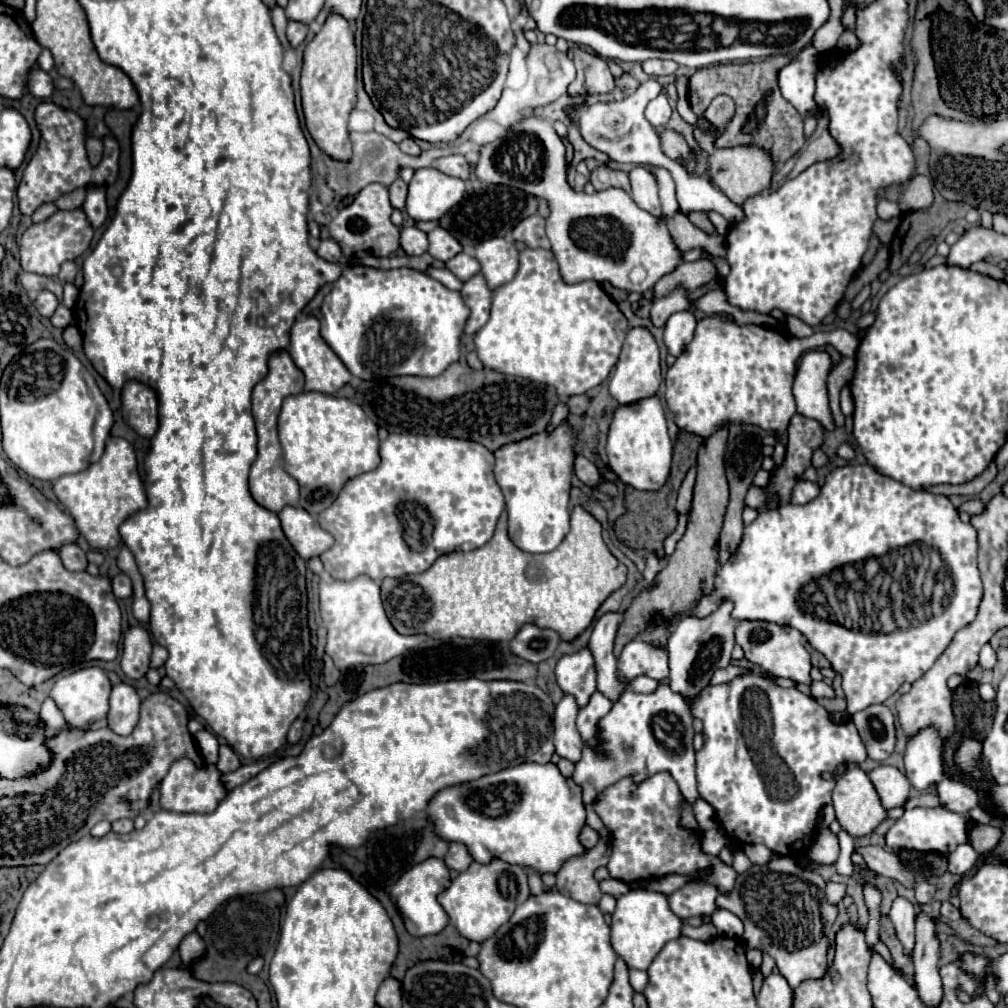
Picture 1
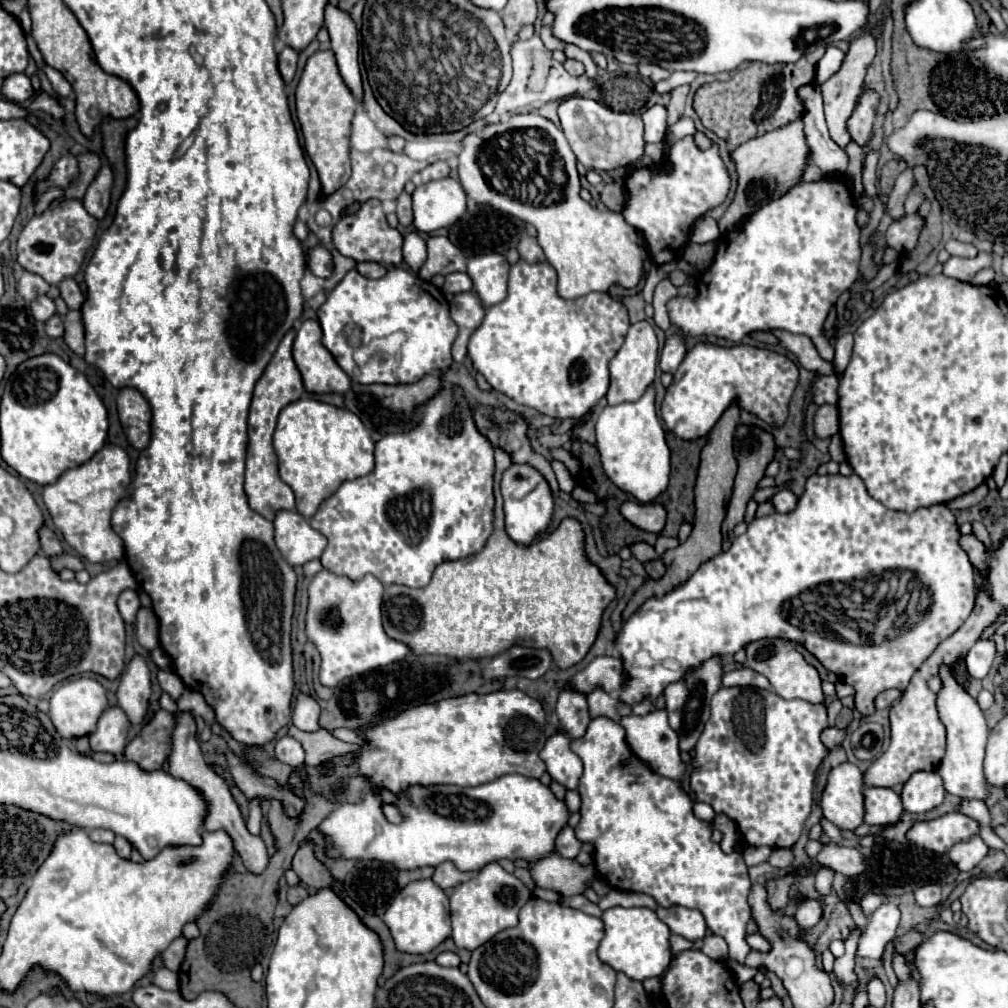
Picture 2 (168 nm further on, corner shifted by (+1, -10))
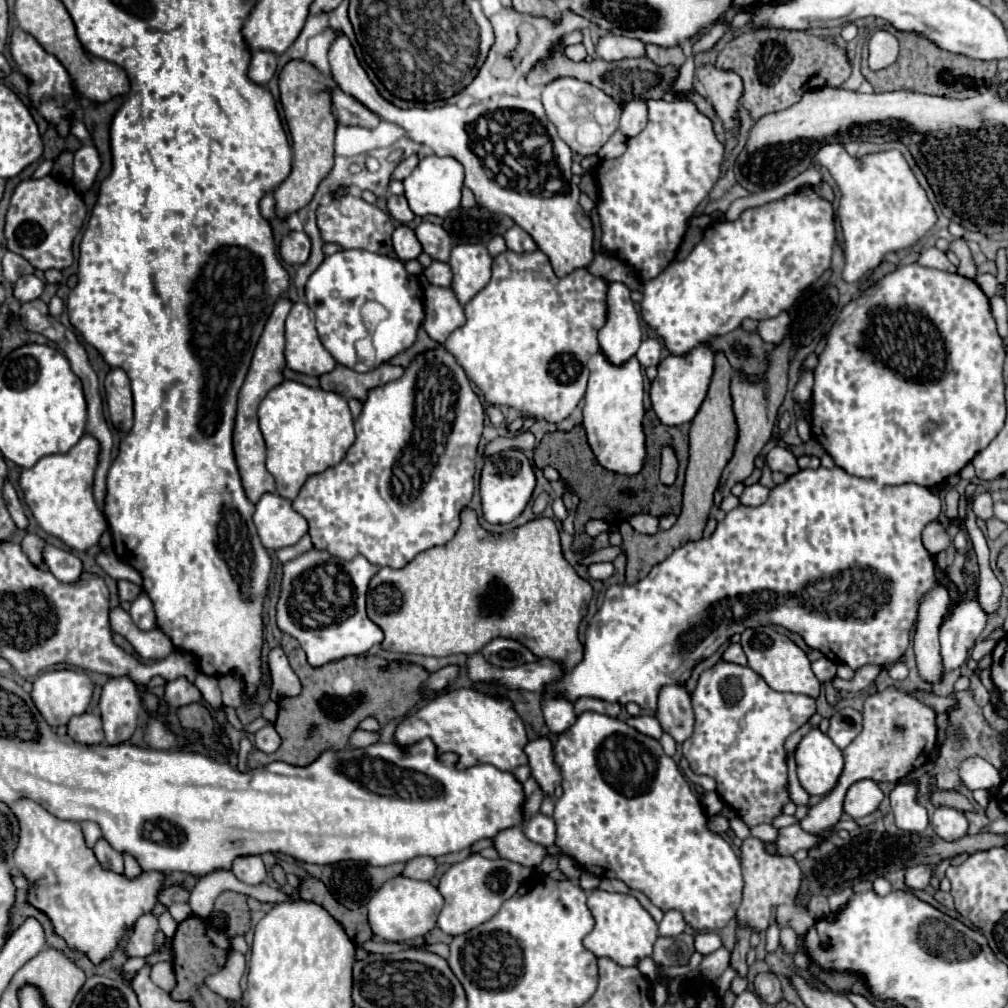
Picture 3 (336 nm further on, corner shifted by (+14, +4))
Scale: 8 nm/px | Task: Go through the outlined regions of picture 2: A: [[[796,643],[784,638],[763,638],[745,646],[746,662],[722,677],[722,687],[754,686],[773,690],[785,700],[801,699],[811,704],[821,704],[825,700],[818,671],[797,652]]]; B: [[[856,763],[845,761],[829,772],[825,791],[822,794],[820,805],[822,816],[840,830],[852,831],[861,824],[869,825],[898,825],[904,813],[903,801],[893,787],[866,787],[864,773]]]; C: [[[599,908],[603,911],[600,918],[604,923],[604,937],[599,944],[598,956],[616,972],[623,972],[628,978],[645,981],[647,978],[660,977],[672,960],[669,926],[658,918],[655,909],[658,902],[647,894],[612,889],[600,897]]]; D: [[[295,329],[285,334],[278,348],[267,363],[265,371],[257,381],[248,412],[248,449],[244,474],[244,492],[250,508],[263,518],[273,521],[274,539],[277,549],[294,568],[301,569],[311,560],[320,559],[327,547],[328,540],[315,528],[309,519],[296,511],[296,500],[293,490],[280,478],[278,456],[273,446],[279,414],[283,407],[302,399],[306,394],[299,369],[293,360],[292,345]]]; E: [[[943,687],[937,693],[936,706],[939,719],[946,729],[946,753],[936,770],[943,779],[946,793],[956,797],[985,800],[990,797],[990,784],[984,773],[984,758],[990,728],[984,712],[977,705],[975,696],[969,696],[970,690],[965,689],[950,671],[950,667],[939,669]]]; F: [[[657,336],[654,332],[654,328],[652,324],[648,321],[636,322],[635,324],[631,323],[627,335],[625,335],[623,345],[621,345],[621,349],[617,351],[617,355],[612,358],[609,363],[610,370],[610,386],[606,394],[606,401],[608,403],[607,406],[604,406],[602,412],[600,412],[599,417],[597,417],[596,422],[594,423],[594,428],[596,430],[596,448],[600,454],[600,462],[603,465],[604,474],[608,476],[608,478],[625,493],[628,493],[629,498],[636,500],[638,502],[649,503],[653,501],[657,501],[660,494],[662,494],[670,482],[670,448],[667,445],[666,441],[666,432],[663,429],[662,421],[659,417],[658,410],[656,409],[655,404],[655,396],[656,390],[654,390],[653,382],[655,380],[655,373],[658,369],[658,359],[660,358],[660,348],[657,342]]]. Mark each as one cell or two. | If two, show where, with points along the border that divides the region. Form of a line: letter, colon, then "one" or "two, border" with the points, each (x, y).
A: two, border (743, 666), (748, 666), (758, 671), (768, 681), (772, 689)
B: two, border (865, 786), (863, 788), (864, 821)
C: two, border (603, 911), (608, 907), (616, 905), (646, 906), (654, 911)
D: two, border (295, 511), (293, 509), (281, 509), (274, 516), (273, 520)
E: one
F: two, border (652, 385), (635, 401), (622, 401), (614, 405), (608, 405)

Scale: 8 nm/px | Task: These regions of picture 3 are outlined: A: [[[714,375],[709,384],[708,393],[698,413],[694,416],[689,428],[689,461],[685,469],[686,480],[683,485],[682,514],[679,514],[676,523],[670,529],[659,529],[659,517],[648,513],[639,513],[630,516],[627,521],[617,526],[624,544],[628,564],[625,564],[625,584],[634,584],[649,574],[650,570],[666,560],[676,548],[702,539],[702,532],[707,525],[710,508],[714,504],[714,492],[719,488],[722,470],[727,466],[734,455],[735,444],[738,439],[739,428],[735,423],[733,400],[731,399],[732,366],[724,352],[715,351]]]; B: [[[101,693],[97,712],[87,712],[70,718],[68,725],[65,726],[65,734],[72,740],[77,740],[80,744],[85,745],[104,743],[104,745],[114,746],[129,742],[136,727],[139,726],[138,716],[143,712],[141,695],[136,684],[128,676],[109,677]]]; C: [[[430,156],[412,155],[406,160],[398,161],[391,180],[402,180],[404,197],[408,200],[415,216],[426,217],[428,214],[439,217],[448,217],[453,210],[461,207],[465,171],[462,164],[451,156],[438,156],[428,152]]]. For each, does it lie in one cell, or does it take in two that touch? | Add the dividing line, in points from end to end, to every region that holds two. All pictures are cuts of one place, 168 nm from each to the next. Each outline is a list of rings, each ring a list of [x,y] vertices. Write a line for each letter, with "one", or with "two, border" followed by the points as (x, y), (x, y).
A: two, border (626, 521), (641, 533), (650, 534), (659, 531)
B: two, border (97, 711), (103, 731), (103, 742)
C: two, border (420, 156), (413, 169), (402, 180)

